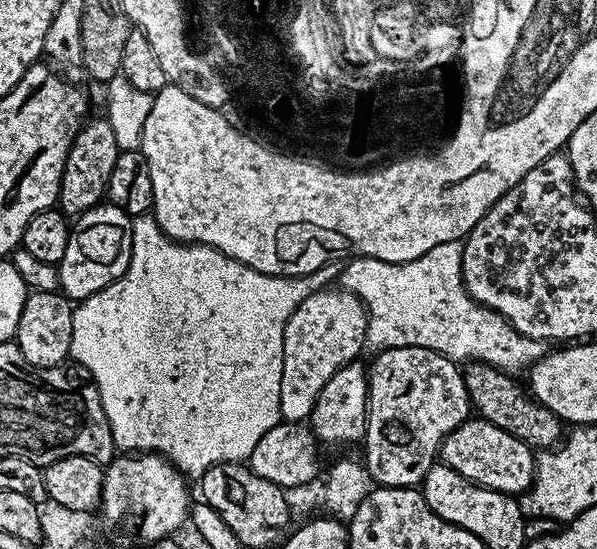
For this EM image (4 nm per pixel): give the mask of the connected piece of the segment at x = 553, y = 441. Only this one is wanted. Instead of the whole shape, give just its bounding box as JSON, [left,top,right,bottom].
[464,361,563,452]

